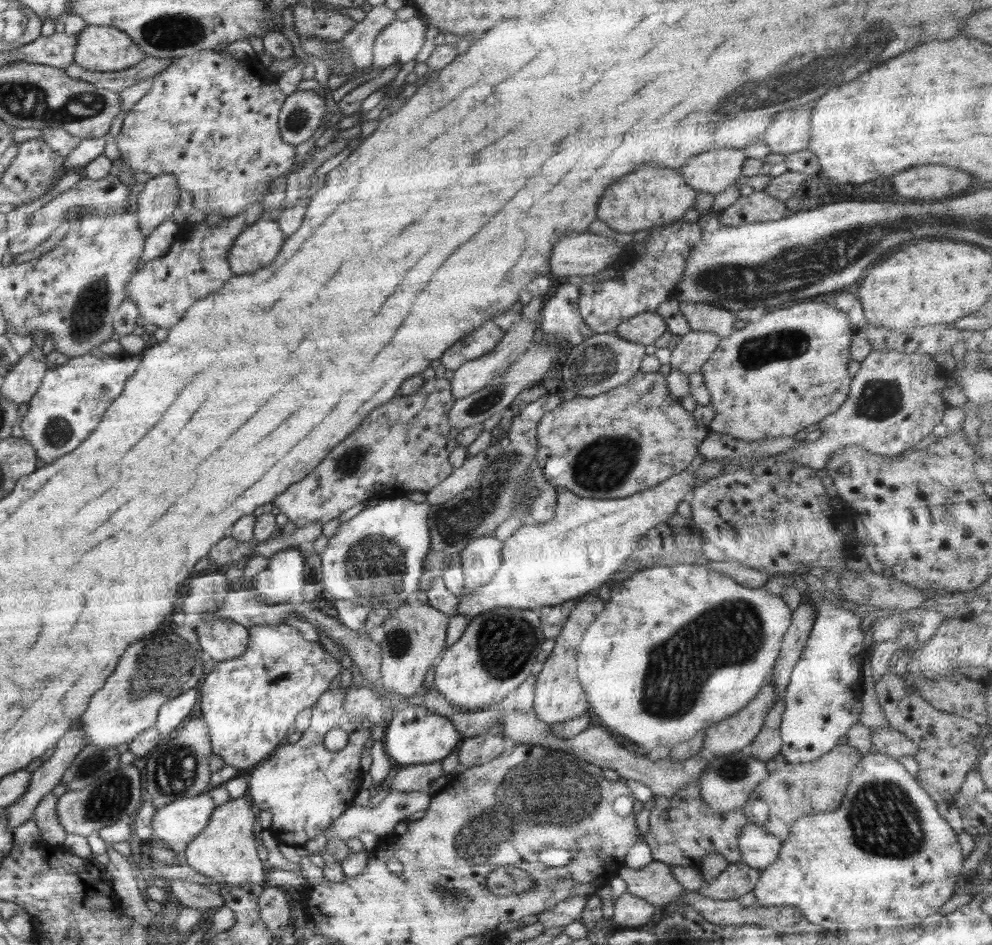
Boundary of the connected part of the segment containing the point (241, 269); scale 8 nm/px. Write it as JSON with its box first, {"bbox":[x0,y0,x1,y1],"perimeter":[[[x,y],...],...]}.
{"bbox":[229,216,284,275],"perimeter":[[[267,216],[258,219],[240,233],[229,250],[229,265],[235,275],[256,272],[274,262],[284,236],[276,220]]]}

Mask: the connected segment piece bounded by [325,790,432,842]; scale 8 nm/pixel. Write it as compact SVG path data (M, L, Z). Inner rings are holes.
M390 790L390 793L387 793L378 807L368 808L366 806L355 807L351 805L325 831L328 833L326 834L326 840L340 839L346 842L352 838L358 838L358 835L364 833L364 831L372 832L378 835L380 839L391 838L396 825L401 821L407 821L409 816L416 814L416 812L425 810L429 806L431 797L432 795L425 791L404 792Z

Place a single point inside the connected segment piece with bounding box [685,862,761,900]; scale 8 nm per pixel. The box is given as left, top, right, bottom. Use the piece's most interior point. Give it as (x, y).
(738, 879)

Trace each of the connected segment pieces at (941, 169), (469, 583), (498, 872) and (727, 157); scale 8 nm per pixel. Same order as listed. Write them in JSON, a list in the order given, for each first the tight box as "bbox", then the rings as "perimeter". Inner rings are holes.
[{"bbox":[894,166,972,200],"perimeter":[[[918,166],[894,176],[894,188],[904,198],[936,200],[956,196],[972,184],[972,176],[948,166]]]},{"bbox":[459,534,503,599],"perimeter":[[[492,534],[472,540],[459,553],[465,588],[460,599],[466,593],[483,587],[494,578],[503,559],[502,547],[503,542]]]},{"bbox":[486,865,534,896],"perimeter":[[[514,865],[497,866],[487,877],[486,886],[494,896],[511,896],[528,892],[534,887],[534,880],[528,872]]]},{"bbox":[680,148,747,195],"perimeter":[[[742,148],[712,149],[690,158],[680,170],[684,182],[696,191],[713,195],[726,190],[741,175],[742,164],[747,159]]]}]

